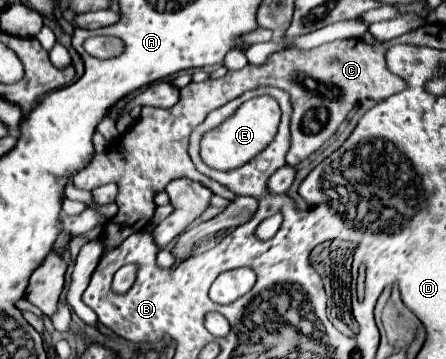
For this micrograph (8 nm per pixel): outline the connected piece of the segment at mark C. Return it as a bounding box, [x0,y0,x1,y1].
[73,39,407,251]

